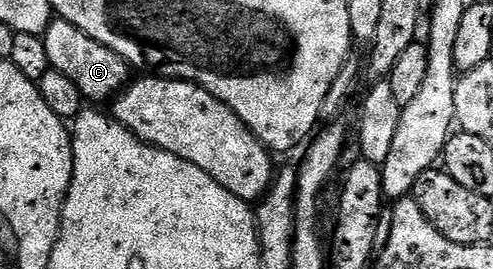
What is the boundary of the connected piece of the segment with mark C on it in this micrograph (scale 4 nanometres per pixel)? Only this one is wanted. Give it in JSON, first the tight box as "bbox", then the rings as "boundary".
{"bbox":[42,17,133,105],"boundary":[[[58,17],[52,18],[47,26],[47,32],[42,35],[45,41],[45,50],[49,52],[49,61],[51,70],[57,73],[65,73],[77,89],[81,89],[84,100],[93,102],[95,105],[103,105],[108,101],[114,100],[119,92],[126,88],[129,80],[132,78],[133,71],[129,64],[123,60],[113,49],[101,45],[101,41],[93,41],[77,25]]]}

